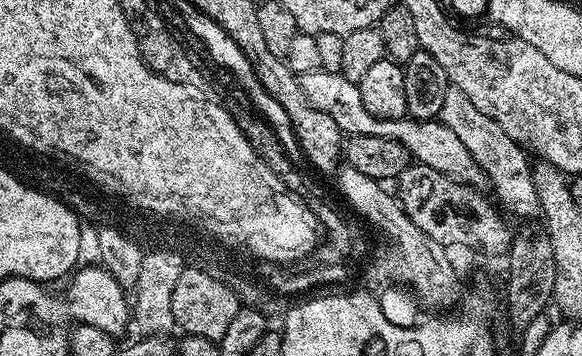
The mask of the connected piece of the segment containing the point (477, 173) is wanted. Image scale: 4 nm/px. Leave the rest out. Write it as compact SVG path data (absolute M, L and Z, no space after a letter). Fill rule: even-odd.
M323 70L302 72L299 73L298 79L302 86L302 94L306 94L306 102L310 102L314 110L322 110L322 114L330 114L330 118L334 118L334 122L345 137L374 136L397 140L415 163L430 166L430 170L438 170L450 179L463 184L480 186L480 183L482 185L485 183L486 177L482 166L474 162L470 150L462 146L462 141L454 135L454 130L450 130L450 126L446 126L438 118L435 120L413 120L411 118L383 120L378 118L370 114L370 110L366 110L366 106L363 105L359 83L346 78L341 72Z

